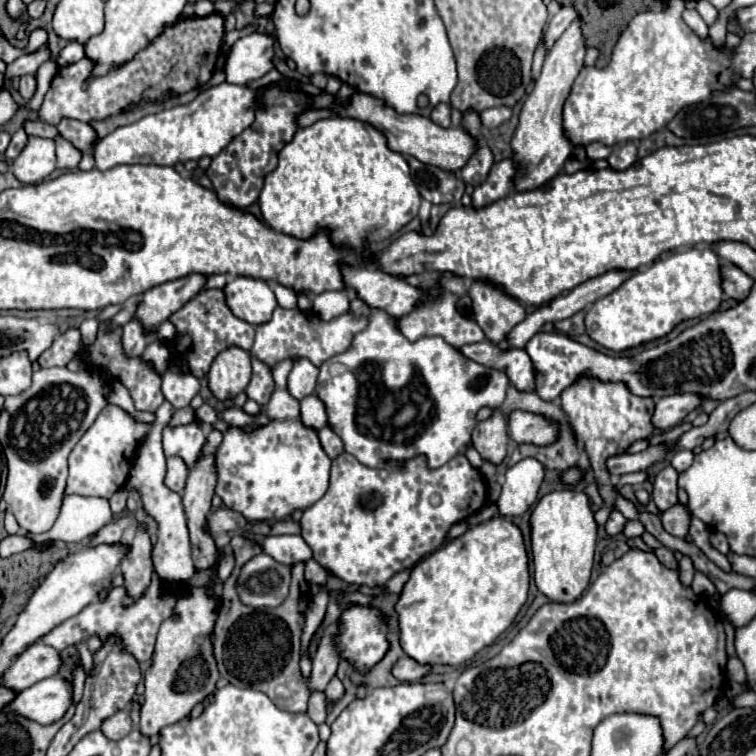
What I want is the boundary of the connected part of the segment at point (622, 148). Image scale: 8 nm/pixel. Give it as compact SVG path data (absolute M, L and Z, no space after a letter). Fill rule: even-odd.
M619 143L611 149L611 155L607 157L607 163L613 171L625 171L631 167L637 159L637 147L633 143Z

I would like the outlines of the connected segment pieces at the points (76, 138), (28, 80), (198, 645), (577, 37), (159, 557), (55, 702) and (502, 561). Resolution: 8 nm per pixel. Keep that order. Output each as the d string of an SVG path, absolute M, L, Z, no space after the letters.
M61 119L57 123L57 131L67 139L71 141L81 153L83 153L83 159L79 163L79 169L81 171L89 171L95 167L95 161L93 161L93 147L91 143L95 141L95 129L91 129L87 123L83 121L77 121L77 119Z
M23 75L21 77L19 93L21 93L23 99L31 99L35 95L35 87L37 87L37 83L35 83L35 77L33 75Z
M191 587L177 603L179 619L167 619L161 623L153 665L145 675L145 703L141 707L139 723L139 731L145 737L153 737L163 727L181 721L199 701L215 691L219 671L211 655L209 631L213 631L217 607L219 599L209 599L205 595L205 587Z
M577 17L547 51L541 75L535 81L531 95L523 103L519 127L511 139L513 161L517 165L517 173L513 177L515 191L531 191L545 185L549 179L561 173L565 159L571 155L573 147L569 147L569 139L565 139L565 133L561 131L561 107L565 103L565 95L569 95L569 87L573 85L583 67L583 59L587 53L581 25L583 19Z
M163 401L163 405L155 411L157 419L155 419L153 427L149 429L147 437L141 441L141 445L137 449L137 455L131 463L125 487L131 487L139 495L145 513L159 523L157 543L153 547L153 567L161 575L161 579L177 581L177 583L183 583L183 585L205 586L209 581L210 571L198 571L193 565L189 531L187 531L187 521L185 521L185 513L183 513L181 497L179 497L179 493L171 491L165 485L167 467L165 467L165 453L163 453L163 447L161 447L161 431L163 431L163 427L169 425L173 413L175 413L175 409L169 401Z
M49 677L29 689L23 689L7 707L13 707L19 715L25 715L41 725L51 725L63 719L65 711L71 707L71 699L73 683L63 677Z
M493 517L477 527L467 529L461 537L445 543L425 559L421 559L403 585L395 603L399 619L399 645L421 665L459 666L475 657L483 647L491 645L515 619L529 589L529 563L521 531L503 517Z

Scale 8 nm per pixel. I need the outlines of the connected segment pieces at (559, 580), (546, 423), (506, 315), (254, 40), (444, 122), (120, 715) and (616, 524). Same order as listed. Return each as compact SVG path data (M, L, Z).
M553 491L539 499L529 517L533 577L537 589L557 603L575 601L591 581L597 523L589 507L589 497L581 491Z
M513 411L509 415L509 435L515 443L551 445L557 441L557 423L531 411Z
M481 279L471 281L469 297L475 321L493 343L501 343L501 339L525 319L525 307L495 283Z
M249 33L233 43L225 61L225 81L245 85L273 69L273 35Z
M439 103L433 109L433 113L431 113L431 121L437 123L437 125L441 125L441 127L449 127L451 125L451 109L449 109L449 105Z
M127 709L113 713L111 717L107 717L107 719L101 723L101 733L103 733L107 739L113 739L113 741L123 739L129 731L131 731L131 717L129 717L129 711L127 711Z
M611 511L609 521L607 521L605 529L607 529L607 533L609 533L609 535L617 535L617 533L621 533L621 531L623 531L625 523L627 523L627 519L621 515L621 511Z

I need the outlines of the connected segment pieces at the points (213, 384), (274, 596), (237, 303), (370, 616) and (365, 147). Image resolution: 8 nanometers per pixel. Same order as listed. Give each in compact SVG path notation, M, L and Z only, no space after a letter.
M231 347L219 353L207 373L209 391L219 399L233 399L245 391L251 379L251 357L247 351Z
M259 553L241 567L235 589L243 605L277 607L287 599L289 583L291 565L283 565L273 557Z
M237 277L225 285L229 309L251 325L263 325L271 319L277 299L271 285L255 277Z
M351 607L345 609L339 617L341 635L335 639L339 655L349 659L353 667L365 673L377 661L383 659L389 649L381 627L385 625L377 609L371 607Z
M329 117L297 131L291 143L281 149L279 165L265 177L261 189L259 207L265 223L285 235L297 239L311 239L321 229L329 231L329 239L335 247L359 249L363 245L379 243L401 227L405 227L419 213L421 195L409 175L409 165L401 153L387 147L385 135L371 123L363 123L351 117Z

